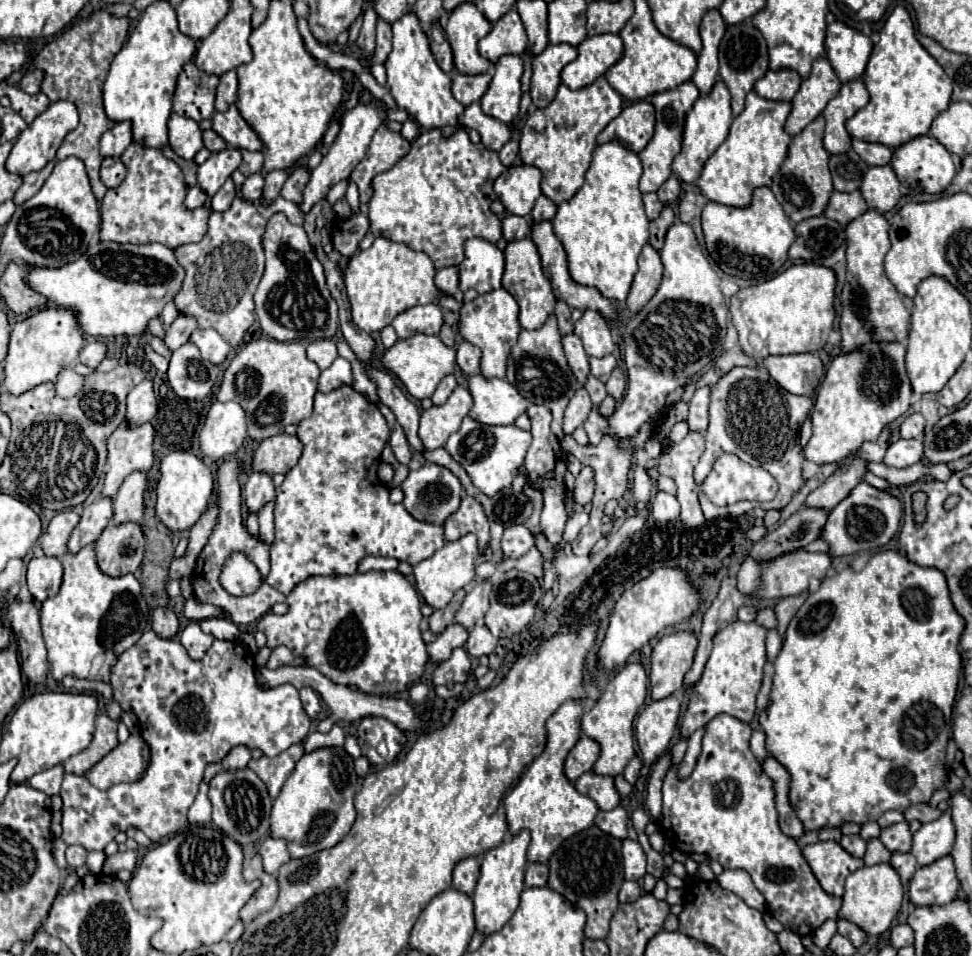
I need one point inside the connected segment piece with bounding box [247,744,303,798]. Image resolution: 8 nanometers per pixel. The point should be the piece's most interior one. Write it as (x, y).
(273, 771)

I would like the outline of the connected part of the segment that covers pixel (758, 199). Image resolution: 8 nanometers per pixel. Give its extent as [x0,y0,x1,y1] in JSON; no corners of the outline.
[701,186,795,280]

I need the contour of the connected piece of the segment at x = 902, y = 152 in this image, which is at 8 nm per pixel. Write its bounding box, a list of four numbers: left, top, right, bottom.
[891,134,955,194]

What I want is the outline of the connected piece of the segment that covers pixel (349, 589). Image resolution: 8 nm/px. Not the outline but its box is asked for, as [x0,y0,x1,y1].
[257,570,429,696]

